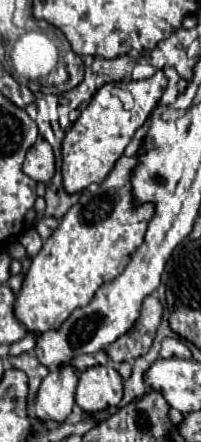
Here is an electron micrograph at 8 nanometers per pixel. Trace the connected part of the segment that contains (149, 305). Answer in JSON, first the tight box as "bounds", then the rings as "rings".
{"bounds":[108,295,162,363],"rings":[[[148,295],[142,303],[142,311],[136,325],[108,347],[110,359],[120,363],[124,359],[132,361],[140,355],[146,355],[154,341],[160,319],[162,319],[162,305],[154,295]]]}

